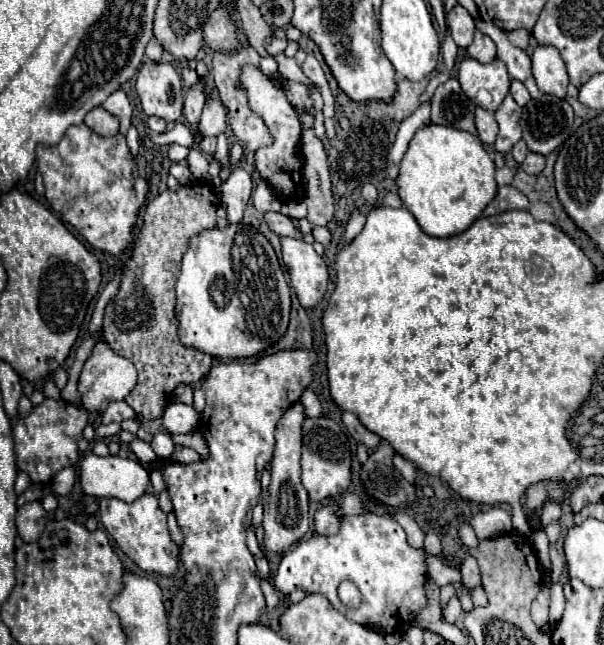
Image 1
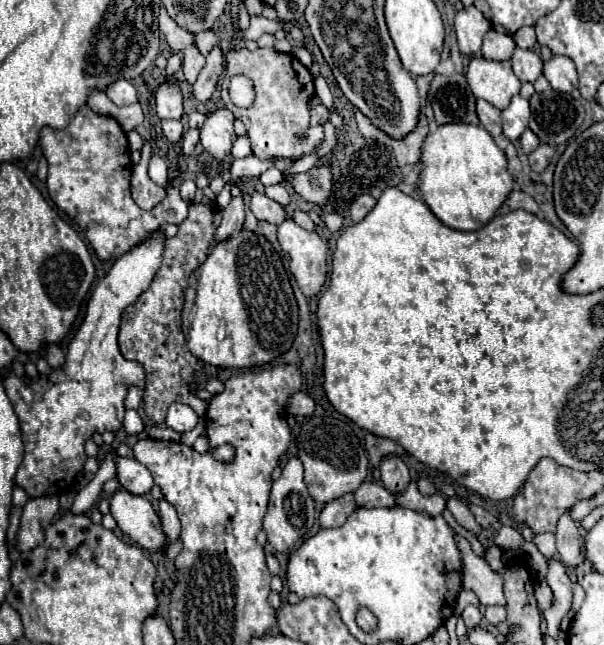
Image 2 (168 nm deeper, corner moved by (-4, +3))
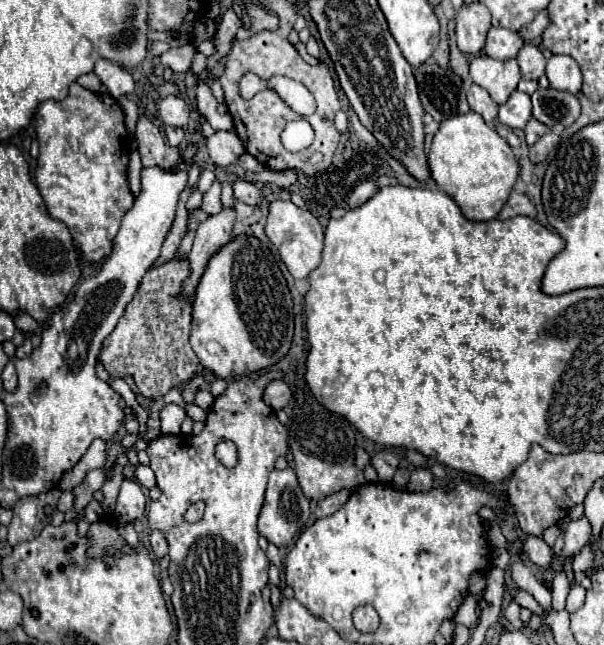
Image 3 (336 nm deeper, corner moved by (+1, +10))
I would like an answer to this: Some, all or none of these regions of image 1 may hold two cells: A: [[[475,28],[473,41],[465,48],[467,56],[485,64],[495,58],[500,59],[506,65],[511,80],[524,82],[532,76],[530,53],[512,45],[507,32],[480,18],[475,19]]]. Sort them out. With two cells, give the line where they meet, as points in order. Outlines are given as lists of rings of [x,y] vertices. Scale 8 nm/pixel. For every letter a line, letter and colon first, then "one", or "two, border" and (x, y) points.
A: two, border (476, 29), (483, 30), (491, 39), (496, 47), (496, 57)

